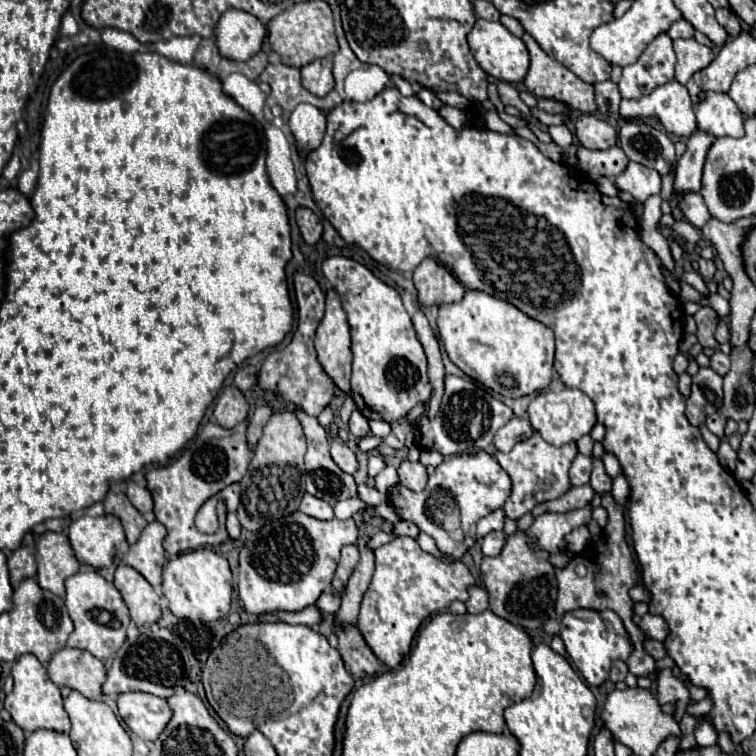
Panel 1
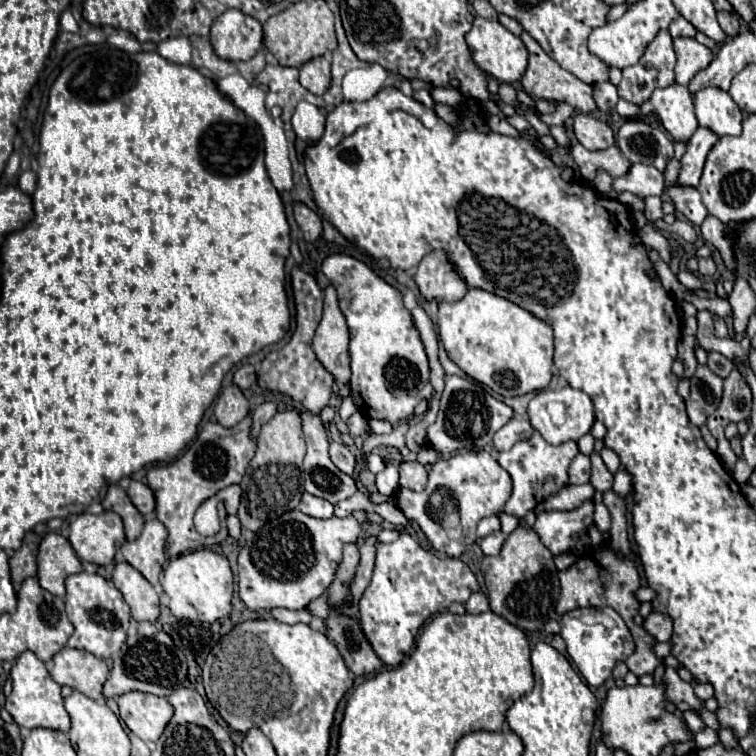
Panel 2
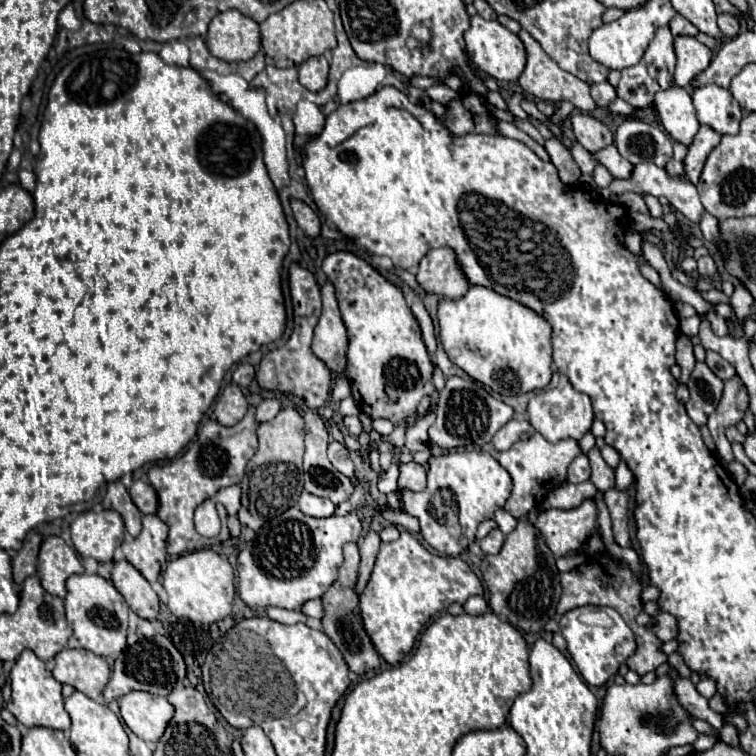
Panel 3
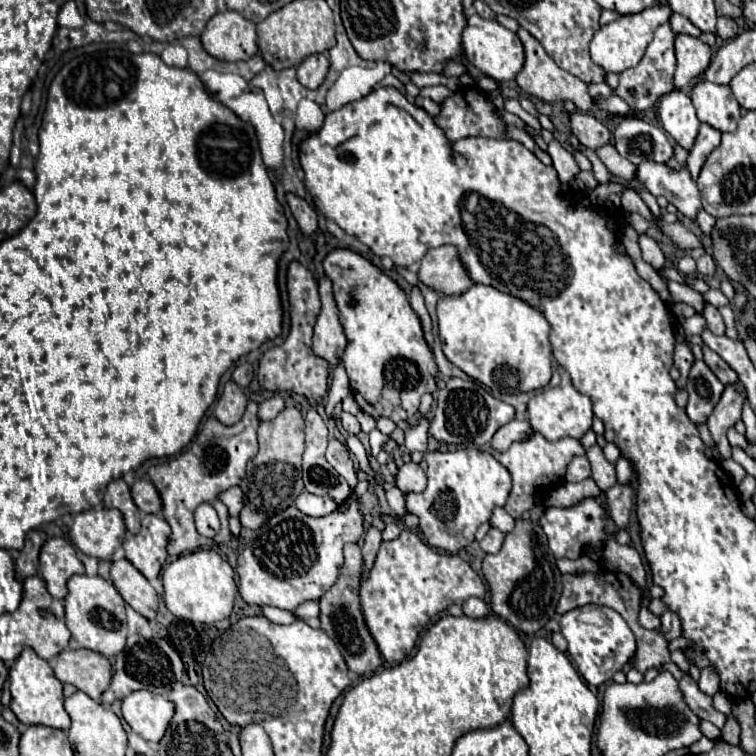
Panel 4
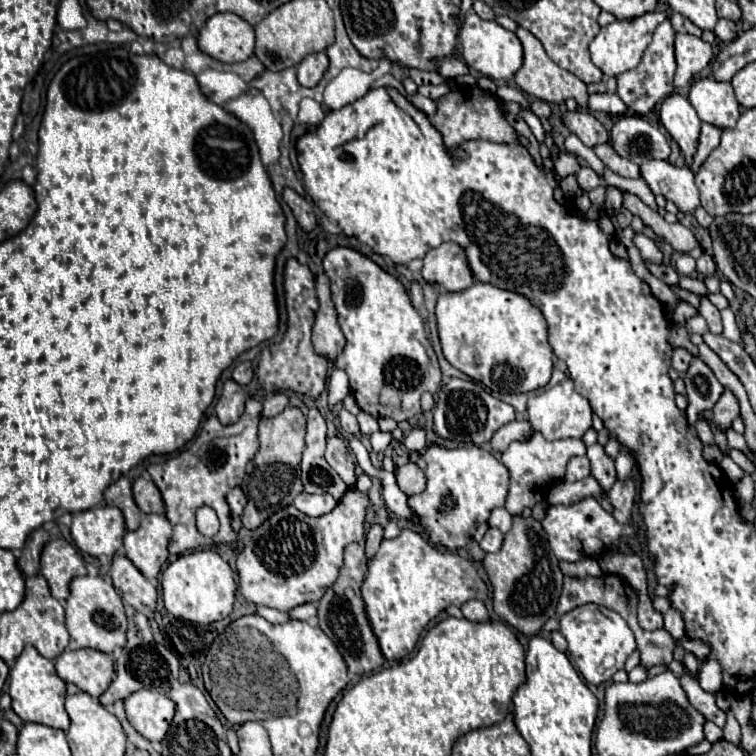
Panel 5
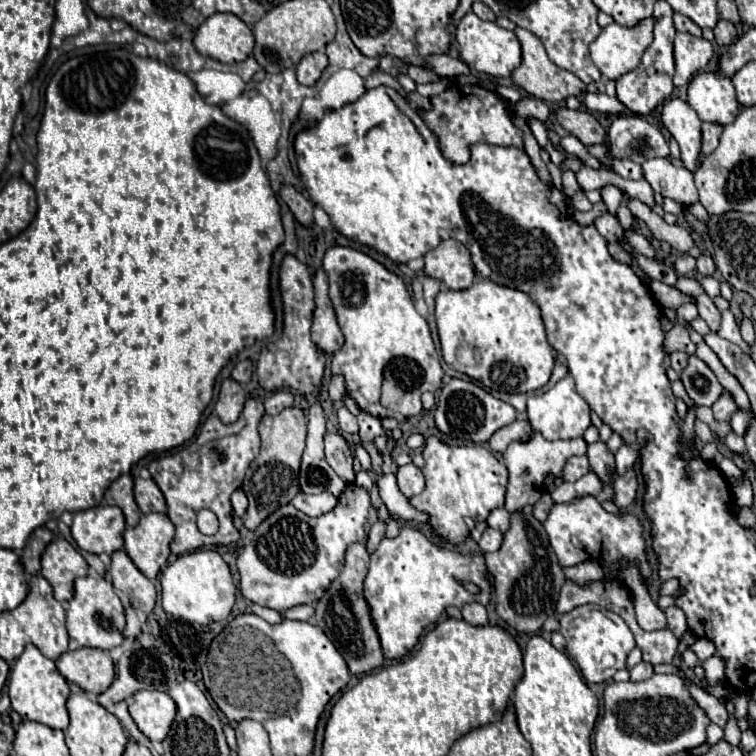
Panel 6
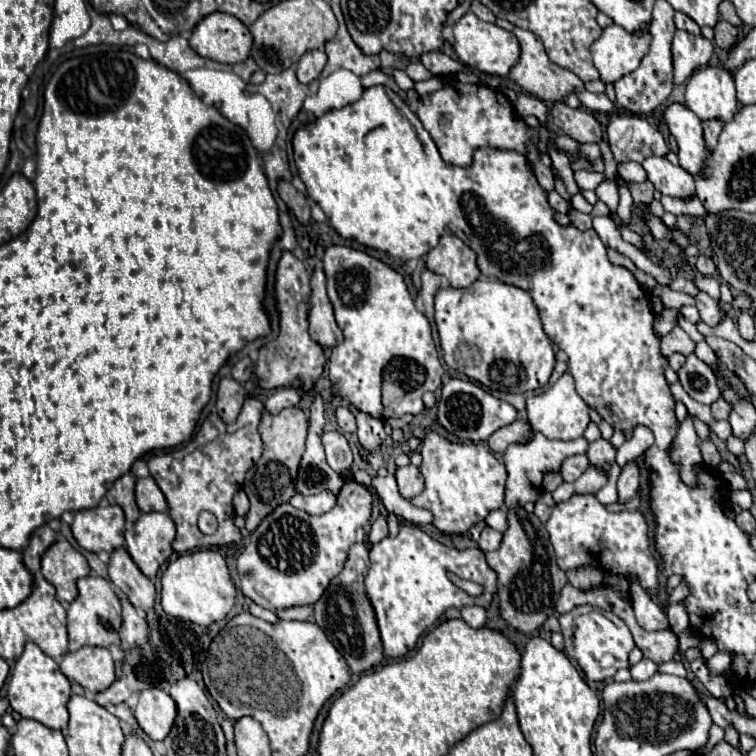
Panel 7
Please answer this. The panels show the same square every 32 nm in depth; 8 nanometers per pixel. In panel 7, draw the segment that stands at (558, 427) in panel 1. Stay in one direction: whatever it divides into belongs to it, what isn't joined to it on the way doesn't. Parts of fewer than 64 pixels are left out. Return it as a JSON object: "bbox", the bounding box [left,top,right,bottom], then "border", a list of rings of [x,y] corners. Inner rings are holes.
{"bbox":[526,372,590,440],"border":[[[564,372],[554,386],[550,386],[542,394],[534,394],[526,400],[526,412],[528,412],[528,422],[534,432],[544,434],[546,438],[558,438],[558,440],[576,440],[584,434],[590,416],[588,416],[588,404],[578,396],[574,388],[574,378]]]}

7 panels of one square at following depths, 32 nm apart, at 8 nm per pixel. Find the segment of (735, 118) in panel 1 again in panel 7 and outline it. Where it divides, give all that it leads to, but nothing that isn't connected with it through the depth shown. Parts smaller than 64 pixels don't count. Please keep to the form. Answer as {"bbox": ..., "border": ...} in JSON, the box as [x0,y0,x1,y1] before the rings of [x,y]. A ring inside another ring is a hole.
{"bbox":[686,66,738,118],"border":[[[722,66],[698,68],[686,84],[686,106],[700,118],[734,118],[738,110],[732,74]]]}

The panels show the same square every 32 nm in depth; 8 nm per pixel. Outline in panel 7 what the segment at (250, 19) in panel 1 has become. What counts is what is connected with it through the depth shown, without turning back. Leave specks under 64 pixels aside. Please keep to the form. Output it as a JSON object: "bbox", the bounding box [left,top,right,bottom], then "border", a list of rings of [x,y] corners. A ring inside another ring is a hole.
{"bbox":[188,12,252,64],"border":[[[224,12],[204,16],[192,28],[188,42],[196,54],[222,64],[244,62],[252,46],[250,30],[238,18]]]}

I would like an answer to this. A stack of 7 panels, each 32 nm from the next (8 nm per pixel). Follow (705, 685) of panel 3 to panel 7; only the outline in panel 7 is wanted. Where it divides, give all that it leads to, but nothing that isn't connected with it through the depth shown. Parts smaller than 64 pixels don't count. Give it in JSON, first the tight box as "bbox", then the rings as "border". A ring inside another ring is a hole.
{"bbox":[706,650,732,674],"border":[[[718,650],[718,652],[706,662],[706,666],[710,668],[712,674],[722,674],[722,672],[730,666],[730,662],[732,662],[732,654]]]}

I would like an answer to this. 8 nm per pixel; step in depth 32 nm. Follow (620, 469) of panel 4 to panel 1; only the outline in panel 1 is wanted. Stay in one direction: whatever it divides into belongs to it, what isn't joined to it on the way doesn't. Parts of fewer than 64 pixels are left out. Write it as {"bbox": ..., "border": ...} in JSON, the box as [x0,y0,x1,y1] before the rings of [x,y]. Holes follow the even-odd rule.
{"bbox":[612,472,630,504],"border":[[[622,472],[614,478],[612,494],[614,494],[614,498],[618,498],[618,502],[626,504],[626,498],[628,498],[628,494],[630,494],[630,486],[628,486],[628,478],[626,478]]]}

